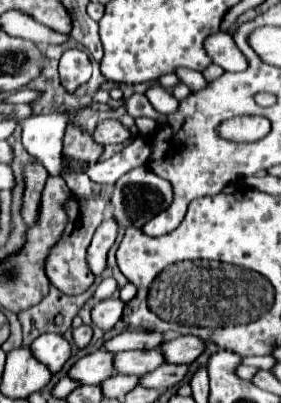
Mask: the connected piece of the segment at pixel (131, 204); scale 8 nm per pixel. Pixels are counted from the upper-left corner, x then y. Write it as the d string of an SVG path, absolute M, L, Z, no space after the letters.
M139 166L129 170L129 174L123 174L117 184L115 190L111 194L111 206L113 206L113 220L121 226L121 228L129 228L129 226L137 226L141 228L145 222L149 222L153 216L157 216L159 212L163 212L173 200L173 192L171 192L171 184L163 178L157 178L149 166Z

